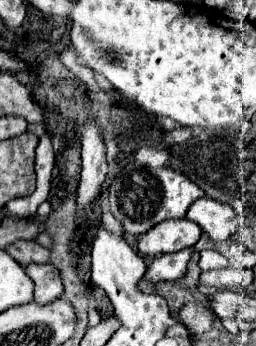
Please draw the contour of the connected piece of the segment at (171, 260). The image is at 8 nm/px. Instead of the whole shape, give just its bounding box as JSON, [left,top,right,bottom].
[144,248,194,284]

